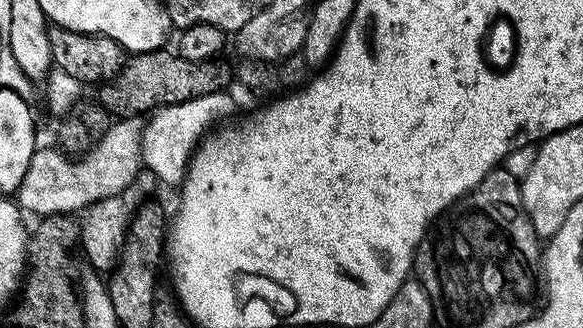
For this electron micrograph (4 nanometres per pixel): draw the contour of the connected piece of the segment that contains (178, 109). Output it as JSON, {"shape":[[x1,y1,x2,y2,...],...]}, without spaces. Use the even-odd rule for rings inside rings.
{"shape":[[226,90,213,91,184,103,160,107,146,120,141,147,145,152,146,166,147,163,151,166,152,173,159,175,161,182,176,185,184,182,192,154,200,140,208,134,207,126,214,119,229,114,235,107,234,101,227,94]]}

